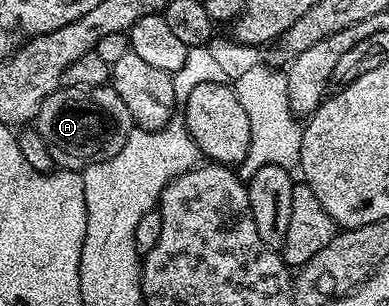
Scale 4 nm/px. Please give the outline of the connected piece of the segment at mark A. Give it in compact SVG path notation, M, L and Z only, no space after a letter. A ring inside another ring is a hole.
M110 85L103 87L57 87L54 93L42 101L34 120L34 129L46 141L46 149L50 149L50 157L57 168L65 171L83 172L91 163L101 163L118 153L126 145L129 133L134 129L130 109L126 109L122 97Z

